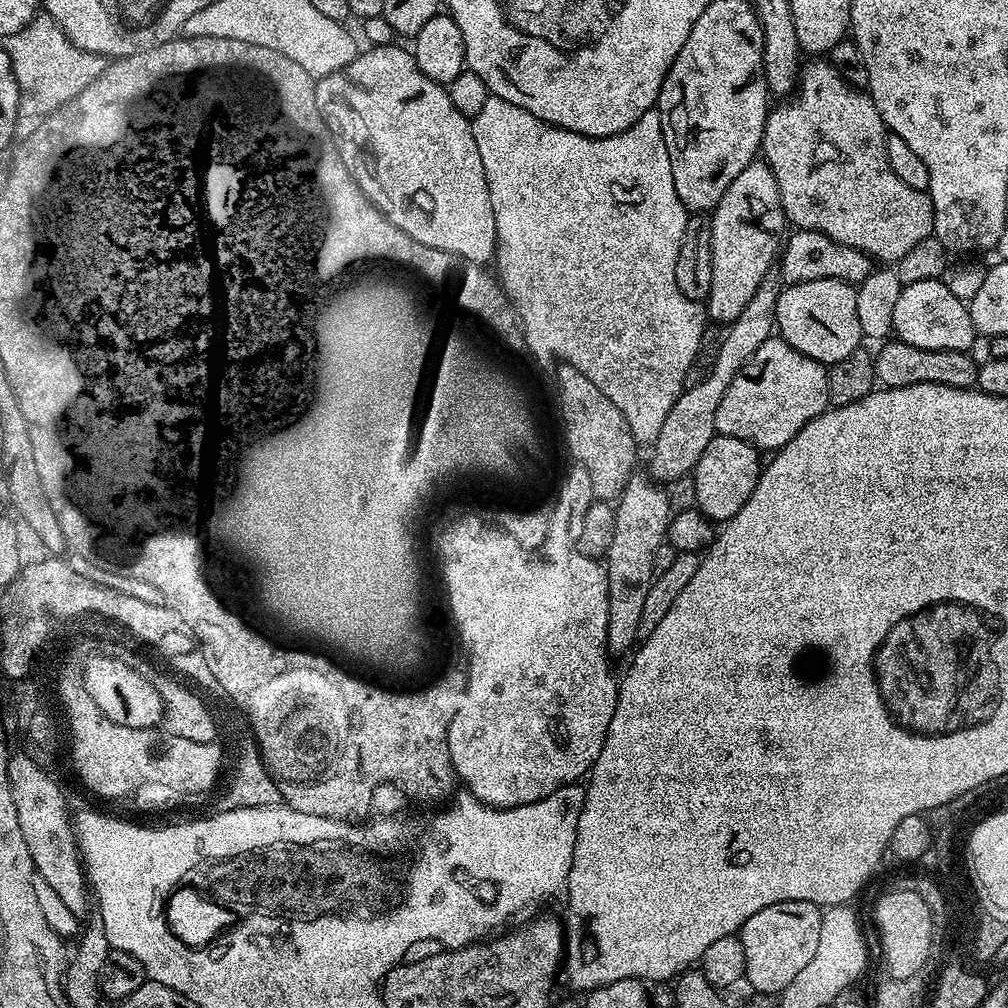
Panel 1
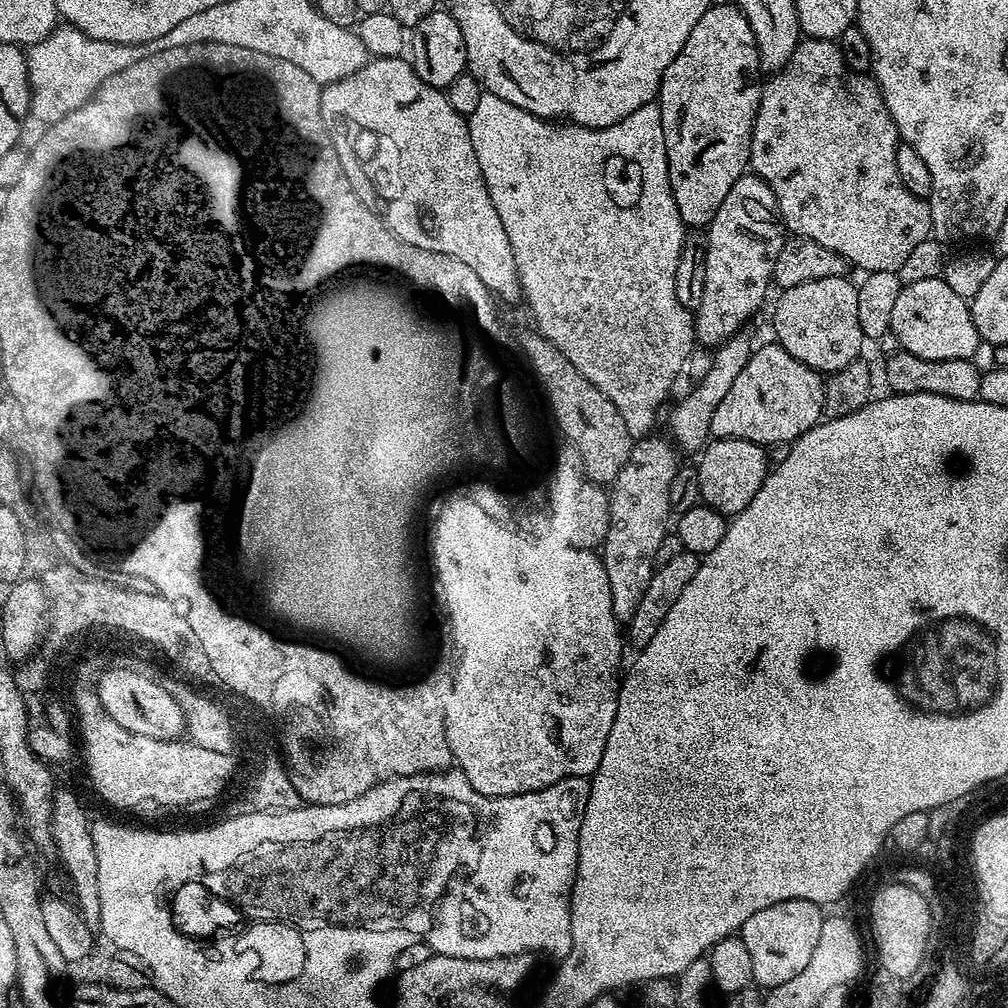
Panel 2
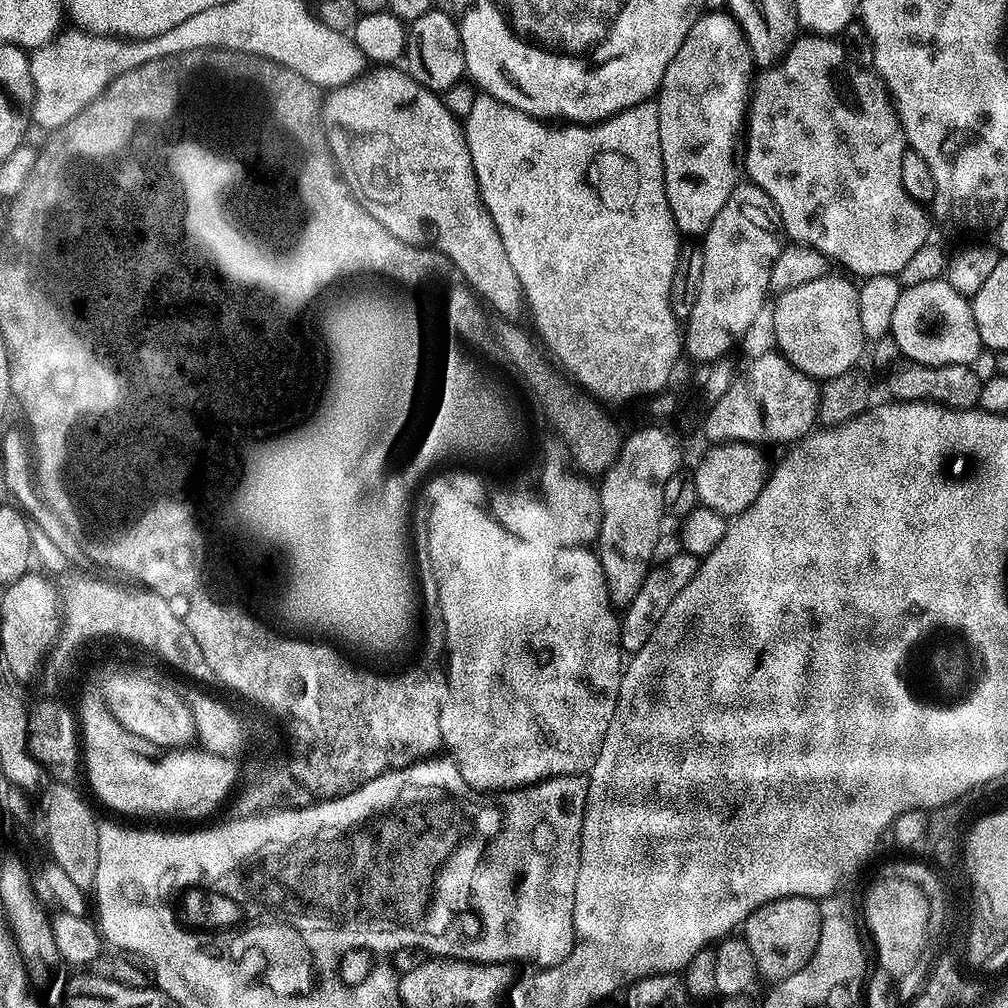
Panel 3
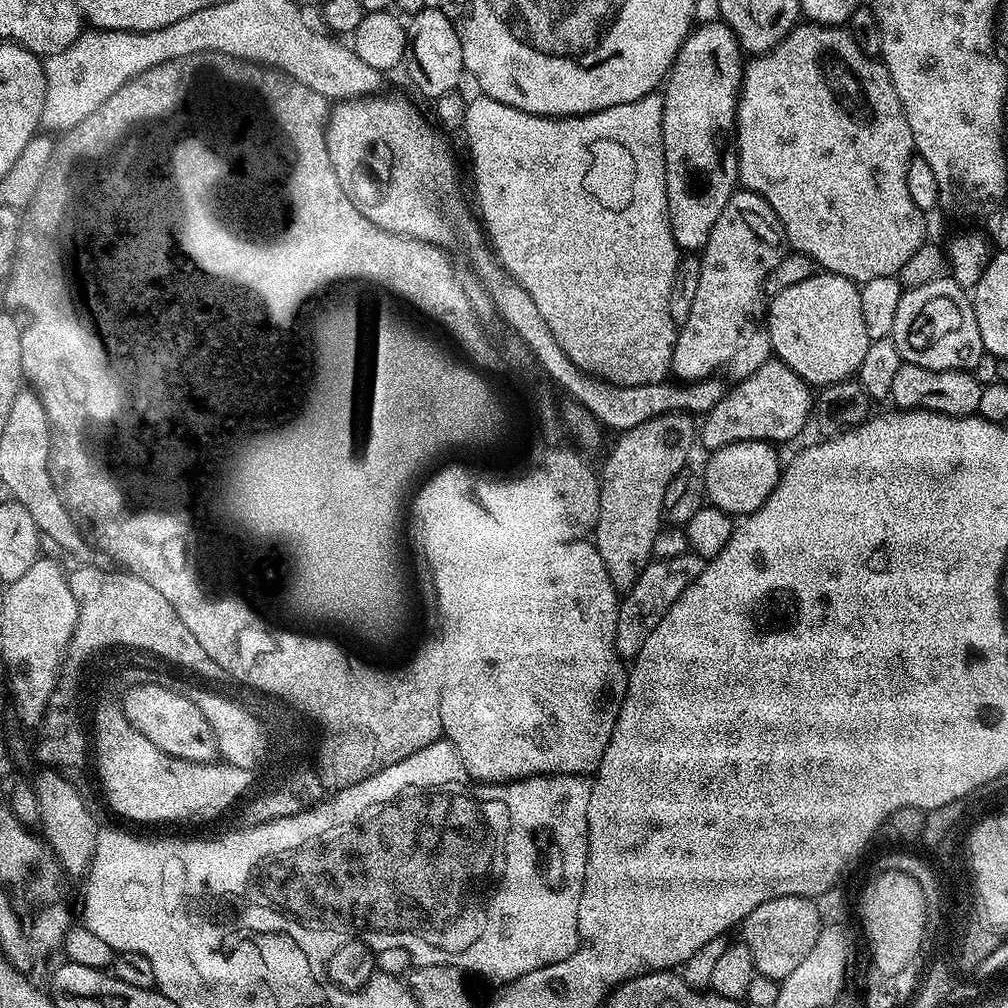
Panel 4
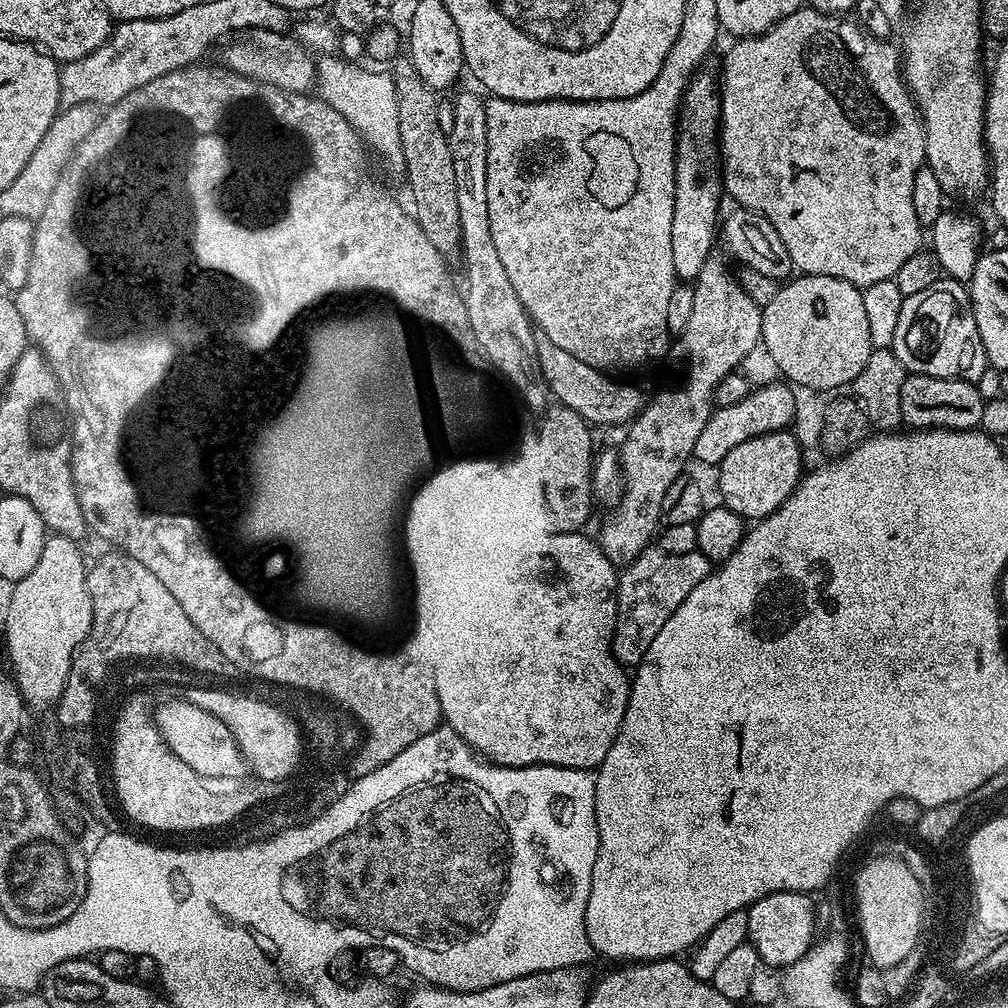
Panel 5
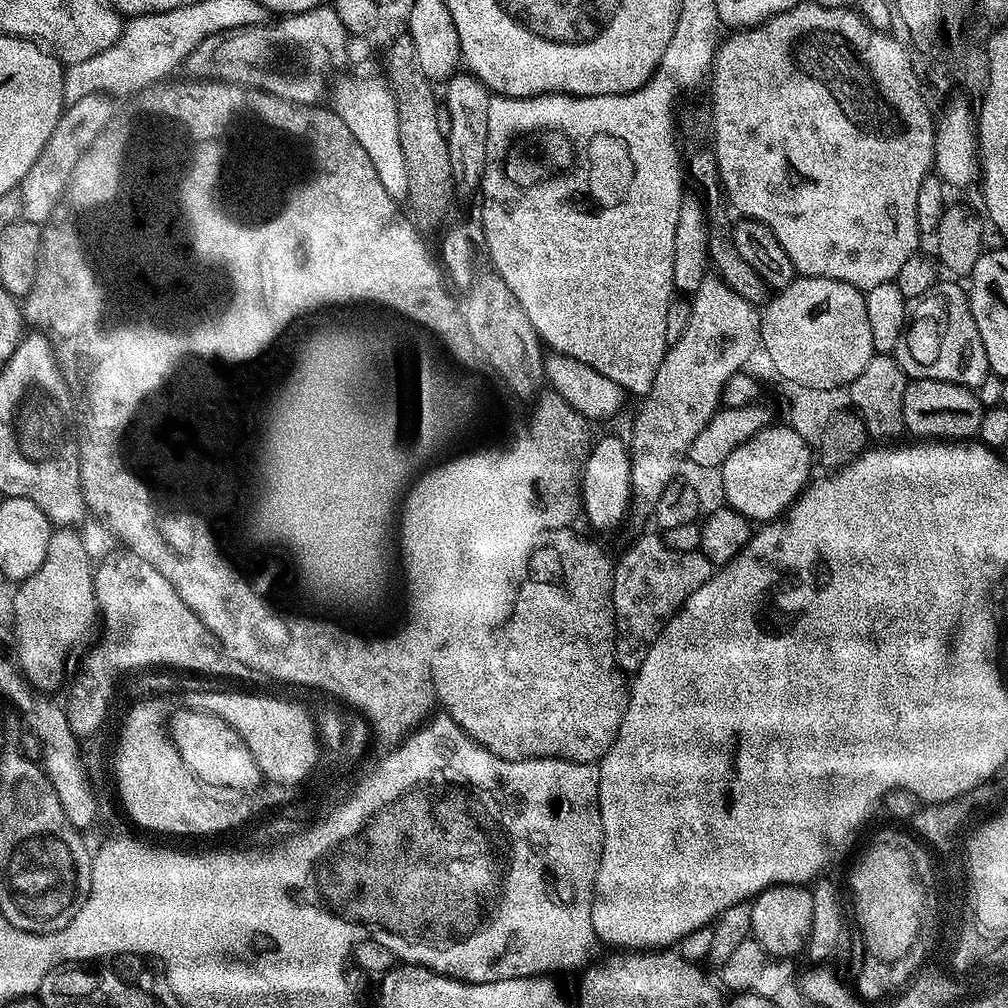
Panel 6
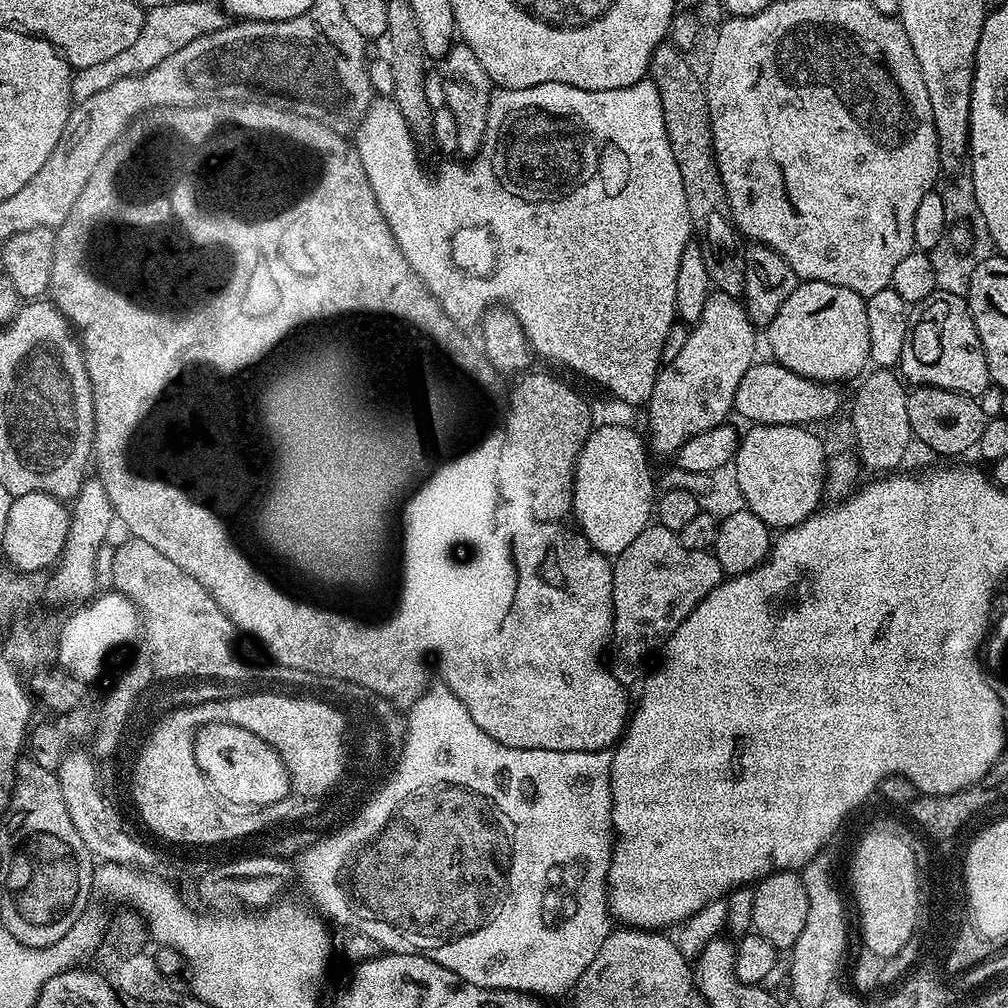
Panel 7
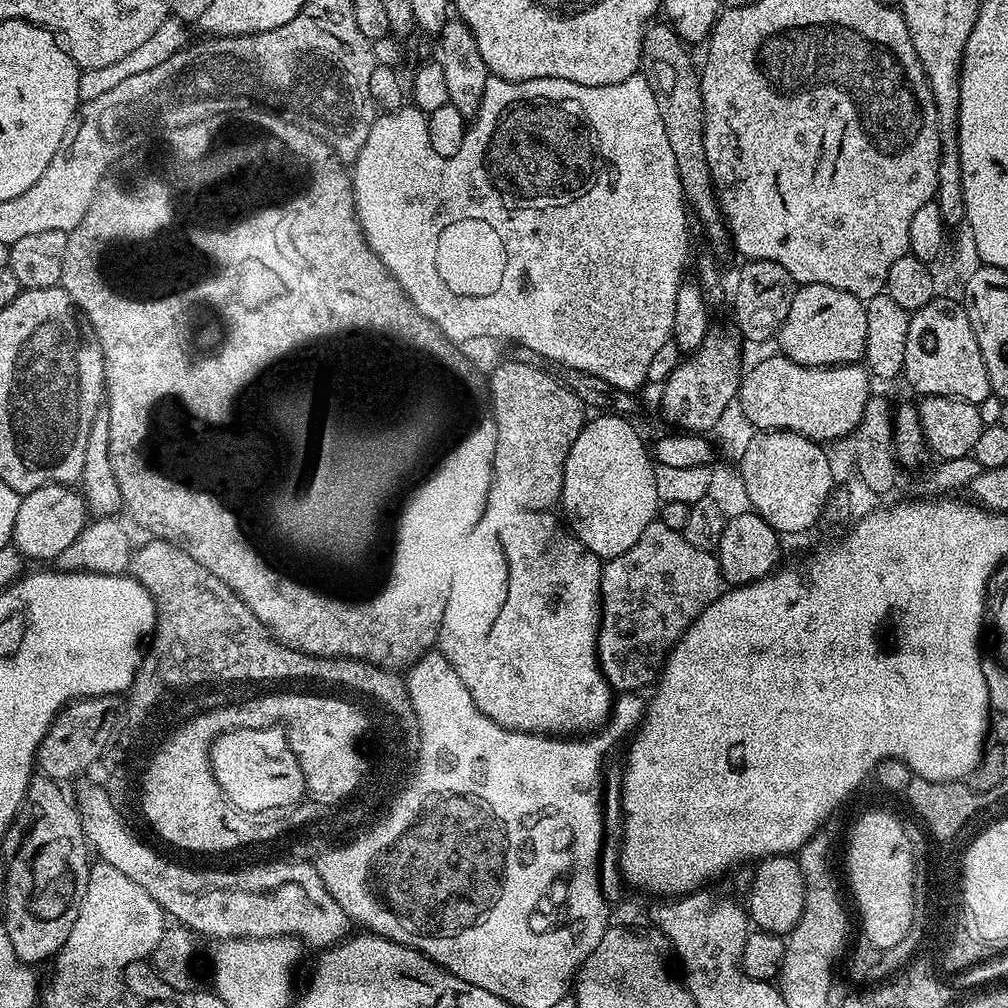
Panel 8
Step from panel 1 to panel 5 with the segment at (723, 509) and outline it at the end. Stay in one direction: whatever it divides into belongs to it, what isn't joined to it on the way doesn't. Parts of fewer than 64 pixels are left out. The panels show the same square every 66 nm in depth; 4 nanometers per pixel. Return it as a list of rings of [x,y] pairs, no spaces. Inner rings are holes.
[[[791,431],[771,432],[750,438],[742,442],[742,446],[734,446],[726,458],[722,458],[719,464],[720,490],[723,507],[734,510],[745,521],[755,522],[769,516],[771,512],[777,512],[786,502],[786,498],[796,489],[802,479],[800,472],[800,444],[791,436]]]

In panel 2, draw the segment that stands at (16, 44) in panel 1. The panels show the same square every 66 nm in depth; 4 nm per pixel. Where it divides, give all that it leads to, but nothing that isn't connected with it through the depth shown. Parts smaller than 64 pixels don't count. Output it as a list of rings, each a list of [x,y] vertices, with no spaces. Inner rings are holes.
[[[71,26],[53,28],[50,44],[48,40],[40,40],[26,52],[28,86],[32,89],[31,119],[41,120],[44,126],[58,123],[66,114],[81,108],[110,77],[126,70],[126,66],[140,59],[141,55],[141,49],[134,44],[92,40]],[[51,44],[52,68],[48,68],[48,46]]]

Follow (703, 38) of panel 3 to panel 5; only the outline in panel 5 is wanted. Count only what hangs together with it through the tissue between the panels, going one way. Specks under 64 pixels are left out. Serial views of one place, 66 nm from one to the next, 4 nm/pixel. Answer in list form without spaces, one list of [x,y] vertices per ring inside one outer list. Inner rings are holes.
[[[701,71],[693,75],[687,81],[680,111],[678,113],[678,143],[676,145],[676,177],[674,178],[674,223],[670,226],[670,250],[674,250],[674,270],[676,271],[677,281],[692,282],[695,281],[696,275],[702,270],[702,266],[713,255],[712,243],[718,240],[718,220],[716,224],[716,215],[720,212],[720,196],[722,197],[722,157],[720,146],[717,143],[718,133],[720,131],[720,93],[718,91],[717,77],[712,77],[710,73]]]

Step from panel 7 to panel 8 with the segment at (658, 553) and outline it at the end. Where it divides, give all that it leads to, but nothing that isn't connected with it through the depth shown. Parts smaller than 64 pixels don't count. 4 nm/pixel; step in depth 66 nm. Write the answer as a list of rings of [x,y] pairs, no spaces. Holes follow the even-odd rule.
[[[659,518],[652,520],[646,526],[646,530],[643,530],[641,537],[634,543],[634,546],[630,546],[625,553],[609,559],[600,569],[600,611],[602,615],[600,617],[600,637],[596,641],[596,659],[600,661],[600,673],[607,678],[608,685],[620,694],[644,690],[640,688],[646,687],[648,683],[649,687],[657,679],[666,659],[666,654],[671,652],[672,647],[680,640],[680,636],[698,618],[698,614],[702,614],[702,610],[706,610],[706,606],[710,606],[715,602],[725,584],[726,581],[720,574],[720,561],[716,559],[712,552],[702,550],[698,546],[690,546],[690,542],[686,542],[683,531],[670,529]]]

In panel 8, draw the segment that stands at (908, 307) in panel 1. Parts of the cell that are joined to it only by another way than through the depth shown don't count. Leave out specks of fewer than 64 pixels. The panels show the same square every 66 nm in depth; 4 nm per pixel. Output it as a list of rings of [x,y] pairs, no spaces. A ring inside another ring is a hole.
[[[937,296],[917,312],[911,313],[908,321],[910,330],[906,334],[906,362],[902,376],[908,379],[914,391],[920,392],[921,397],[957,396],[977,406],[983,405],[983,400],[993,395],[990,378],[986,374],[986,362],[982,362],[982,350],[978,350],[978,338],[974,338],[968,310],[961,301]]]

